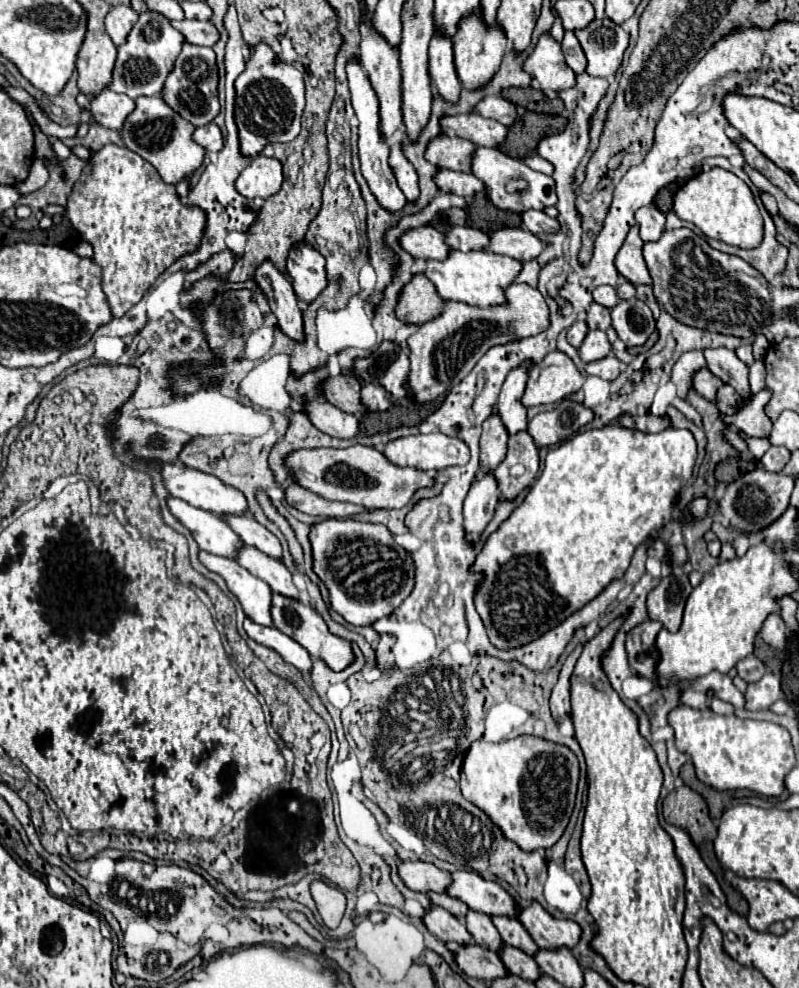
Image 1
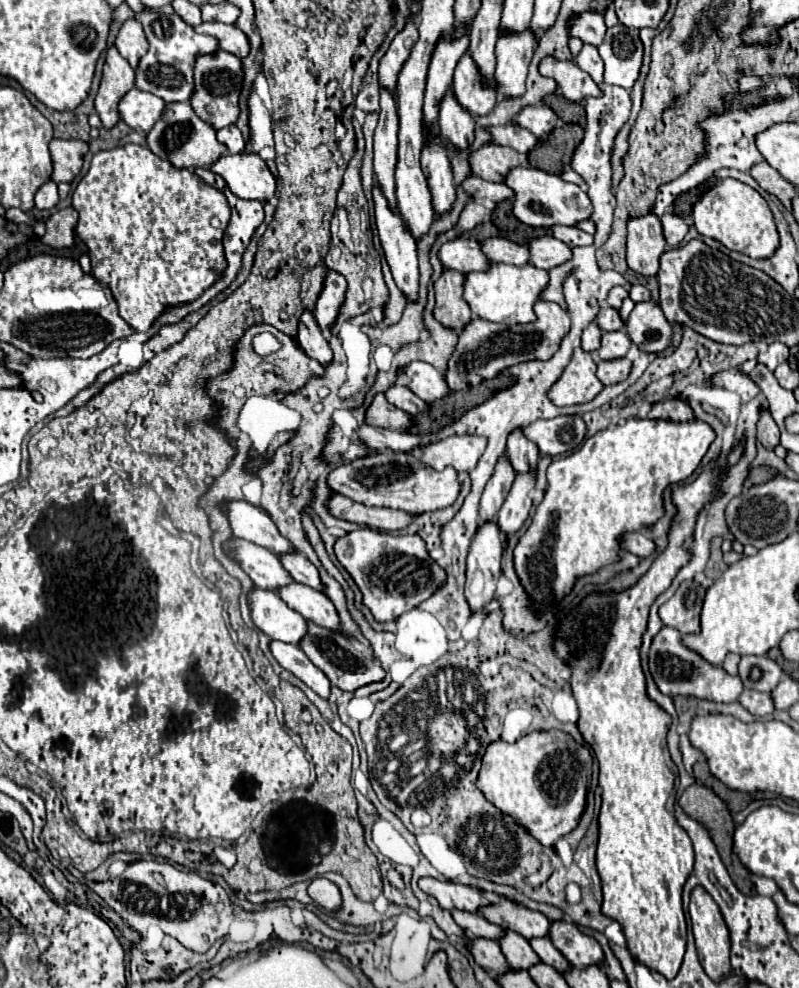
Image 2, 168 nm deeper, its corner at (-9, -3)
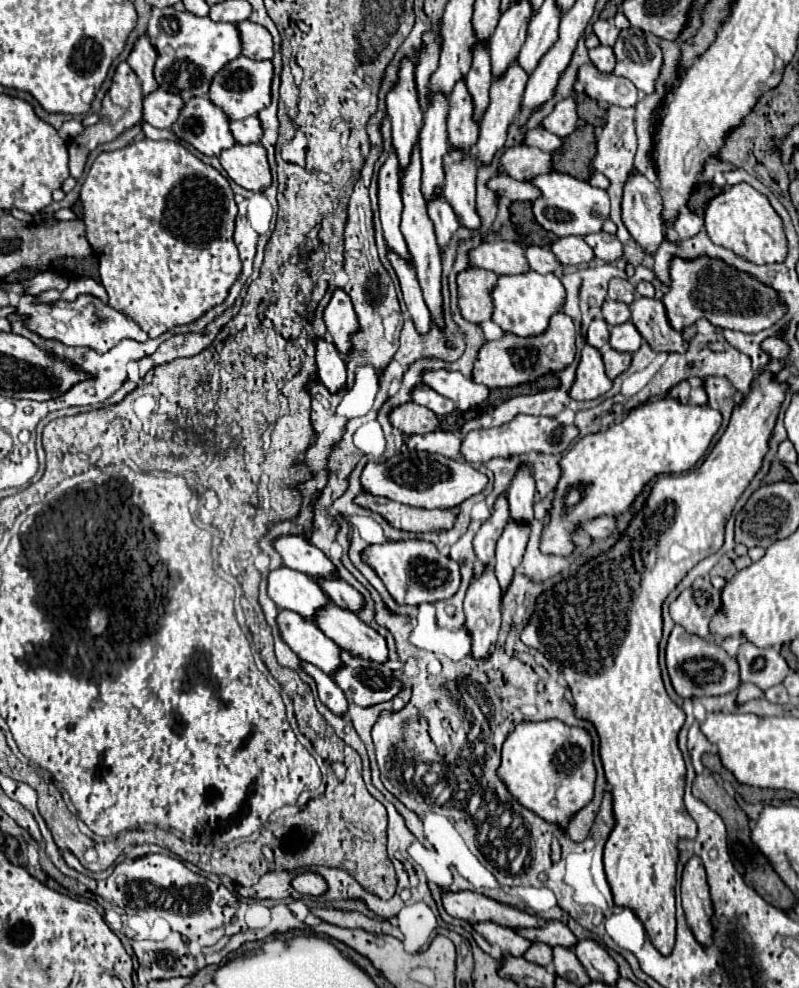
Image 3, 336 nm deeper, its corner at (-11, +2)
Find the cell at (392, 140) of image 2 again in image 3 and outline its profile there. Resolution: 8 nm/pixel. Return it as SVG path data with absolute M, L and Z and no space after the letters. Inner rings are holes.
M390 152L390 158L380 168L380 174L378 174L378 202L380 202L382 230L384 230L384 238L390 252L398 254L406 262L412 262L412 256L400 232L402 198L400 198L400 182L398 182L398 162L394 152Z

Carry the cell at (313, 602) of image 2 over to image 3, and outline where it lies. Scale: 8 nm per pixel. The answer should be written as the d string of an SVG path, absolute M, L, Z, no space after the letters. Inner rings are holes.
M332 602L320 610L316 626L352 656L380 664L388 660L388 646L384 636L364 624L356 614L348 614L348 610L340 610L340 606Z

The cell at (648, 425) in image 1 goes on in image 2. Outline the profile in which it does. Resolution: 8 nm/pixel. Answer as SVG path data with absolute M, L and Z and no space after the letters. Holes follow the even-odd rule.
M674 397L674 399L664 399L656 403L652 411L648 413L648 419L664 419L664 421L682 423L682 421L692 421L694 415L692 415L690 405L684 399Z

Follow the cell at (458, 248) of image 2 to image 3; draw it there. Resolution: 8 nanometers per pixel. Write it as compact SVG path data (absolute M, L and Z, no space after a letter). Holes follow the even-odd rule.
M482 242L476 250L470 252L470 262L478 268L504 276L530 272L524 248L516 242Z

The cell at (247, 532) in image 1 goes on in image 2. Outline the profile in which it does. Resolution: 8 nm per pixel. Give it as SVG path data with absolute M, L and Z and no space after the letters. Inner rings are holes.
M278 553L276 557L280 559L282 567L292 575L294 581L322 591L322 581L318 577L318 569L304 555L300 555L300 553Z

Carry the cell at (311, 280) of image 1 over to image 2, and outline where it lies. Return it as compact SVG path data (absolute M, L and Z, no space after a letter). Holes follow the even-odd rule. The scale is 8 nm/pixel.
M328 269L328 273L324 277L322 291L320 291L316 307L314 307L314 317L316 317L316 321L318 321L318 325L322 329L326 329L326 327L330 327L334 323L338 307L344 301L344 293L346 293L344 275Z

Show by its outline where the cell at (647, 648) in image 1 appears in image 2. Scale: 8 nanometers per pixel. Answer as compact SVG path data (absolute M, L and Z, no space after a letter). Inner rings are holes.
M662 627L658 635L652 639L648 661L650 661L650 673L654 677L654 683L664 695L690 695L698 699L716 701L716 703L732 703L744 691L744 685L738 677L728 675L722 667L714 667L706 663L698 653L684 647L682 635L672 627Z

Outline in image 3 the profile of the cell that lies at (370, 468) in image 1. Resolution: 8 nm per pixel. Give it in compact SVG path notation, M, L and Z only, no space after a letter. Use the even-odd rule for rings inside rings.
M402 452L380 464L366 464L362 472L362 486L368 494L392 498L400 504L418 508L456 508L464 500L480 494L488 484L488 476L472 468L466 460L452 460L440 454L412 454Z

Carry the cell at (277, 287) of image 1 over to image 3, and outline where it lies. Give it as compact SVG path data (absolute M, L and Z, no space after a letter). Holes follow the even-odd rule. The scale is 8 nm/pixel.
M316 340L316 364L318 380L330 390L330 394L338 394L346 388L346 362L334 344L328 340Z

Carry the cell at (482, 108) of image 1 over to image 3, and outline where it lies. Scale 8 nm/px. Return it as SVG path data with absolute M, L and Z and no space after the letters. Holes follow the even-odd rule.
M566 98L566 100L558 102L556 108L554 108L554 112L542 122L542 126L546 130L562 136L562 138L570 136L576 130L578 120L580 120L576 108L578 108L578 104L576 104L574 98Z

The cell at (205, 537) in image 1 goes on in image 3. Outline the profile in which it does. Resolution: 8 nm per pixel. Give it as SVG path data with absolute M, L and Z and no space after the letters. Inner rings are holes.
M288 566L270 572L268 596L280 608L292 610L308 622L316 622L316 612L330 602L328 594L316 580L300 574L298 570L288 570Z

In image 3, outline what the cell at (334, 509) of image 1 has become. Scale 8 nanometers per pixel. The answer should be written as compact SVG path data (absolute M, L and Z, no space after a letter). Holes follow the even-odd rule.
M362 494L356 502L372 512L382 514L394 528L406 532L432 532L432 530L450 530L458 512L454 510L426 510L426 508L412 508L394 500L386 500L372 494Z

